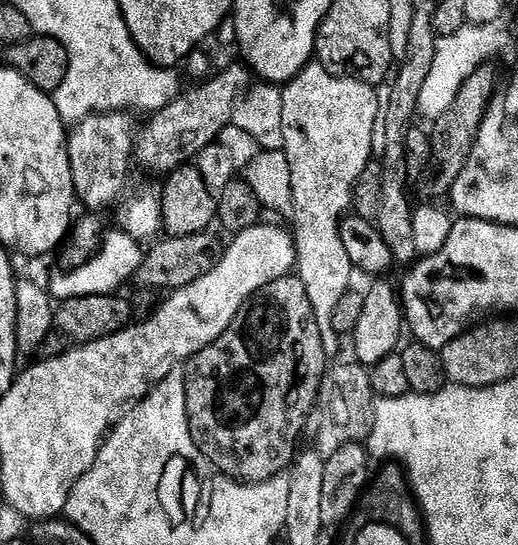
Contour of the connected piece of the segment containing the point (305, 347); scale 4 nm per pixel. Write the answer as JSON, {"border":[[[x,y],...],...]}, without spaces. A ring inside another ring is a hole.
{"border":[[[290,274],[263,286],[245,301],[231,326],[215,342],[195,353],[183,371],[191,438],[210,464],[243,484],[262,484],[282,475],[298,455],[301,431],[318,407],[321,379],[327,371],[323,338],[300,276]]]}

